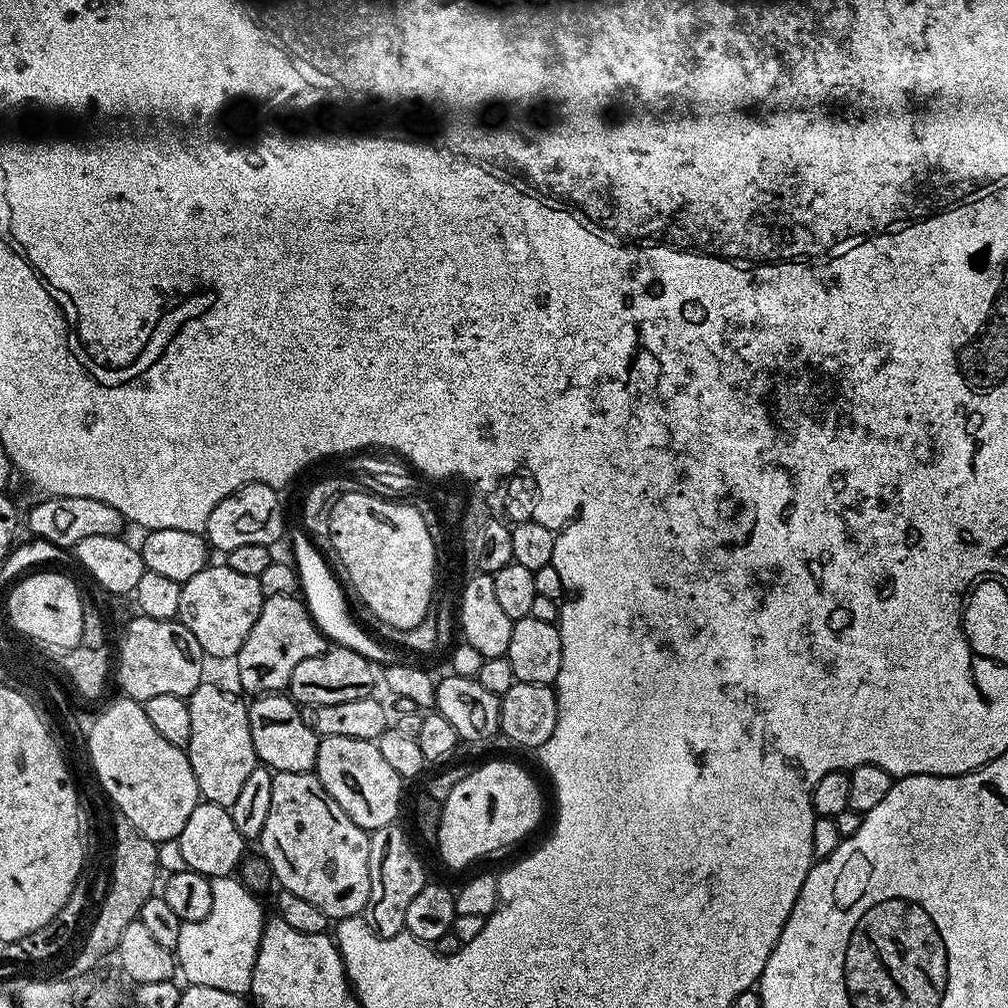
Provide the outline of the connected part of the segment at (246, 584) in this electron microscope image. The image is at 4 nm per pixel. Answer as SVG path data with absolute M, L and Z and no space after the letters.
M227 564L211 565L194 574L194 578L180 585L180 589L182 598L178 602L178 619L190 634L194 634L194 638L198 638L198 646L202 646L204 654L221 658L237 656L242 650L242 642L246 642L246 634L250 634L254 622L258 622L258 614L266 599L259 579L250 574L238 574L238 570L230 570Z

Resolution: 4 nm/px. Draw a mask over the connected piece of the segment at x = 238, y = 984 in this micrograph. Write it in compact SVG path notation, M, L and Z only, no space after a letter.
M213 876L214 906L202 922L184 922L182 934L178 934L178 946L174 955L179 971L189 985L210 986L217 990L244 994L252 987L254 962L260 940L264 936L266 915L254 893L240 878Z

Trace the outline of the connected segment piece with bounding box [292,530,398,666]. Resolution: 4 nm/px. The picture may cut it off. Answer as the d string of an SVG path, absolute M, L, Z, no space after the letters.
M300 530L300 533L293 538L292 544L296 547L296 560L294 567L300 573L300 586L302 589L302 599L308 605L308 612L321 632L328 637L333 645L341 648L349 648L358 654L362 654L368 660L373 660L375 664L387 666L397 663L397 649L380 643L375 640L368 632L364 631L356 623L350 605L344 599L344 590L338 586L338 582L330 574L328 562L321 556L319 549L312 543L309 533Z

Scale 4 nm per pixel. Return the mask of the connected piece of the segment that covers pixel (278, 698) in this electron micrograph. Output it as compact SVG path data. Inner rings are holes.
M260 694L253 700L248 704L248 721L257 761L273 772L313 771L321 737L304 721L301 705L288 694Z

